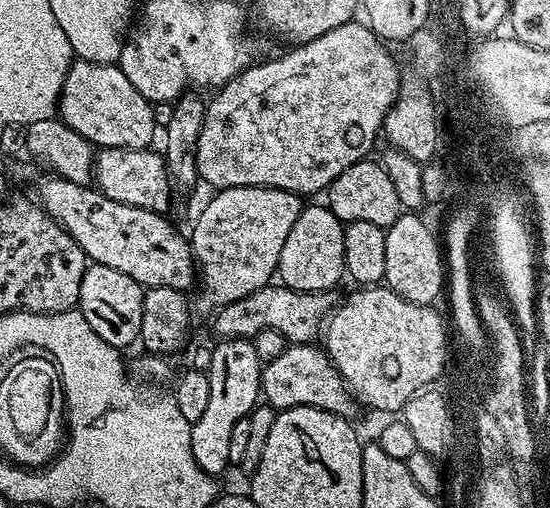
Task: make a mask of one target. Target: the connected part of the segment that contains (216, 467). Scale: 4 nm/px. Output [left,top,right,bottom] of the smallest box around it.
[191,338,263,476]

